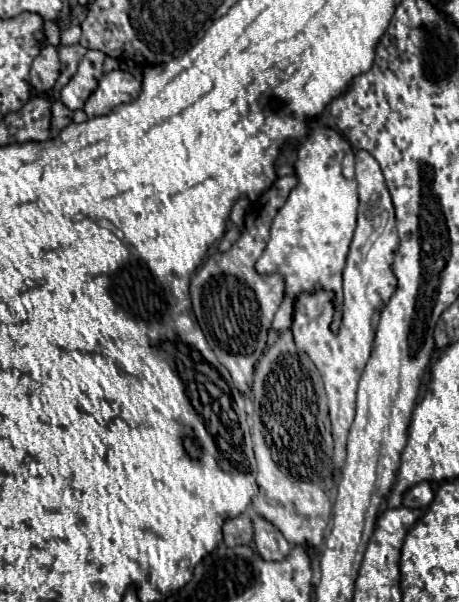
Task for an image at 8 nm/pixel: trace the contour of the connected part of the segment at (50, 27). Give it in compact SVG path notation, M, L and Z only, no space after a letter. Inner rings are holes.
M46 21L44 23L44 34L46 41L53 45L58 46L60 44L60 29L57 24L53 21Z

